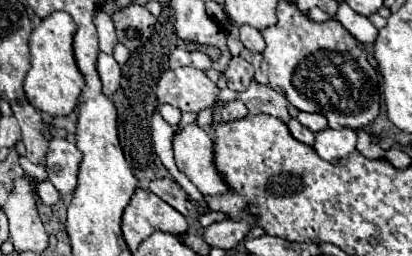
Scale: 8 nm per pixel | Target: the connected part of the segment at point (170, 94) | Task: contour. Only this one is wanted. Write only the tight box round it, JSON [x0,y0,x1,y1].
[157,67,219,113]

